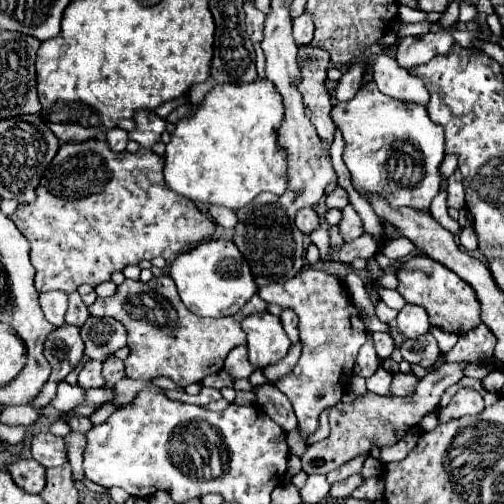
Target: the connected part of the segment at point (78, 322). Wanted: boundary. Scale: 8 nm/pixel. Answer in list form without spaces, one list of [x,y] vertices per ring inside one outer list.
[[[75,291],[69,295],[69,309],[67,309],[67,315],[65,315],[65,321],[69,325],[75,325],[75,327],[81,327],[89,317],[89,311],[87,311],[87,305],[81,301],[81,295]]]

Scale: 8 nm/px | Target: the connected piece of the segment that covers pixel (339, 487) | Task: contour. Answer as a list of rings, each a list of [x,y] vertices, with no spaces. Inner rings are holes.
[[[353,475],[353,477],[349,477],[349,479],[341,481],[341,483],[333,483],[333,485],[331,485],[329,495],[331,495],[331,497],[335,497],[335,499],[349,497],[349,495],[351,495],[351,491],[353,491],[355,487],[359,487],[361,483],[363,483],[363,477],[361,477],[361,475]]]

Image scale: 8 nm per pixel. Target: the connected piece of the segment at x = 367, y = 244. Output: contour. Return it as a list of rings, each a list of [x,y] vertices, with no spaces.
[[[363,233],[359,239],[349,241],[349,243],[345,243],[345,245],[339,249],[339,261],[341,261],[343,265],[351,265],[351,261],[353,261],[355,257],[369,259],[369,257],[373,257],[377,251],[379,251],[377,241],[375,241],[369,233]]]

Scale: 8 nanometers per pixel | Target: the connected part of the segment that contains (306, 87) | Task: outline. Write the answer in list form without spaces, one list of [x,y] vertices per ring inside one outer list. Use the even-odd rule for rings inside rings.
[[[311,43],[299,47],[297,63],[301,69],[301,79],[297,81],[297,89],[303,95],[305,115],[309,115],[311,123],[317,129],[317,135],[325,141],[333,141],[335,123],[331,119],[331,95],[325,87],[327,67],[329,67],[329,53],[321,51],[321,47],[313,47]]]

